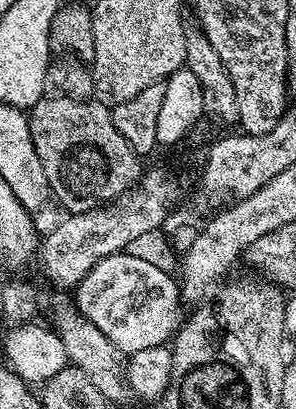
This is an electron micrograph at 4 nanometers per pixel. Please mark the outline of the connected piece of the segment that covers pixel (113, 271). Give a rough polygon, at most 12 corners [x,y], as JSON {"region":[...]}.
{"region":[[125,250],[102,258],[75,303],[125,354],[182,323],[177,277]]}

